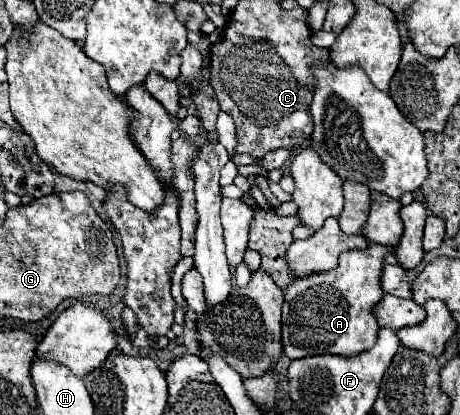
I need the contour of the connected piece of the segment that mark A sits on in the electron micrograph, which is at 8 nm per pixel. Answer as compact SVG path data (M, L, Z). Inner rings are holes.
M370 244L364 250L346 250L340 254L338 266L332 272L314 272L312 276L302 276L294 280L284 290L284 304L282 304L282 346L284 354L290 360L306 358L314 354L342 354L354 356L356 352L370 350L376 344L376 316L374 306L384 298L384 290L380 284L380 276L384 270L384 260L392 254L396 246L384 244Z

